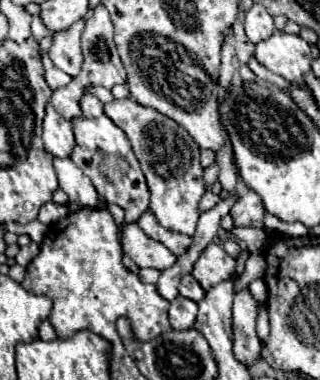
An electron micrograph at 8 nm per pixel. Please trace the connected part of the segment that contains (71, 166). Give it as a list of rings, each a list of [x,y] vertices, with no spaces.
[[[55,158],[53,164],[59,178],[59,188],[69,196],[69,200],[87,208],[95,208],[99,194],[89,182],[89,176],[69,158]]]

